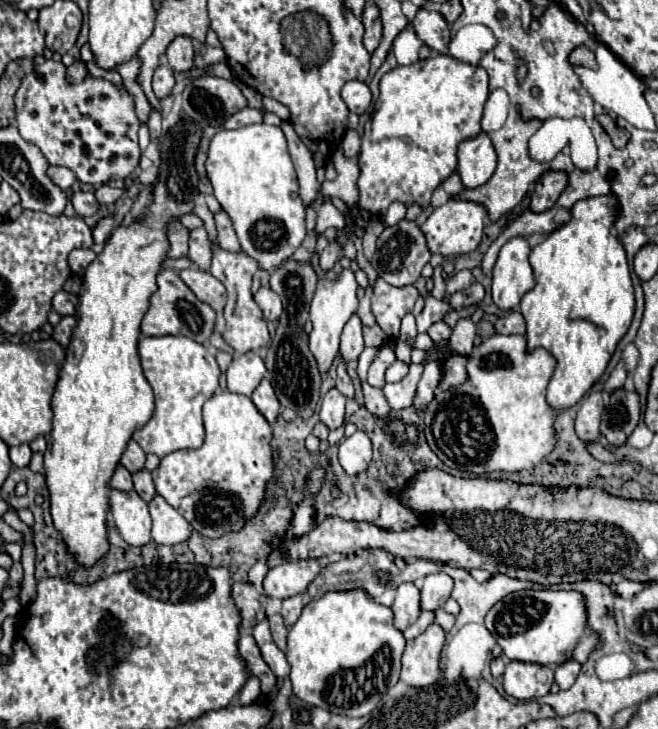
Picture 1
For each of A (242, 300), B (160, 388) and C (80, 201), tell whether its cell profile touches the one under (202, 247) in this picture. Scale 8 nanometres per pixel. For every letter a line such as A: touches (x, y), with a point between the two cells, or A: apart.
A: touches (212, 256)
B: apart
C: apart

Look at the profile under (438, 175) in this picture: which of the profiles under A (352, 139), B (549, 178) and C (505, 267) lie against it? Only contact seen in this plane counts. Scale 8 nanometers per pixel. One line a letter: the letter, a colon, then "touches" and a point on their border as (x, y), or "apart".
A: touches (360, 146)
B: apart
C: apart

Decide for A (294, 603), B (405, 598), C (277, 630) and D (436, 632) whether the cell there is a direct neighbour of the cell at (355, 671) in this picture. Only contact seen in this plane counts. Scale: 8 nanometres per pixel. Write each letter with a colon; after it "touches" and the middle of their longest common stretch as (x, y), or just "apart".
A: touches (297, 617)
B: touches (393, 620)
C: touches (286, 639)
D: touches (400, 661)

